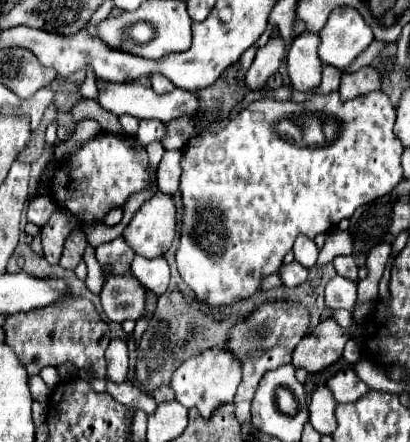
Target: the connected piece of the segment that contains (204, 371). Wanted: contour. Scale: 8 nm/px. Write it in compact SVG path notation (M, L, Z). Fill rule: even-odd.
M227 347L203 349L201 353L189 357L181 363L181 367L173 373L169 387L175 391L175 399L183 403L187 409L197 407L199 413L207 419L217 405L233 401L233 395L241 383L241 361Z

